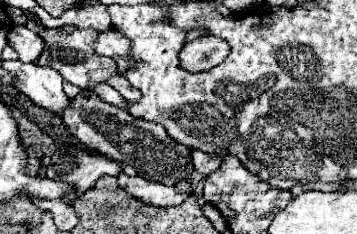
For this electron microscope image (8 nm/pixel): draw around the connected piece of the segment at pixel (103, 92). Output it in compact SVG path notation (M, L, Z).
M101 83L101 85L97 85L95 89L93 89L103 101L107 101L107 103L113 103L113 105L117 105L117 107L121 107L121 109L127 109L127 101L113 89L113 87L109 87L107 83Z

